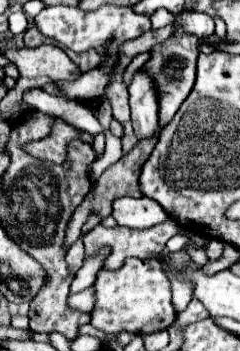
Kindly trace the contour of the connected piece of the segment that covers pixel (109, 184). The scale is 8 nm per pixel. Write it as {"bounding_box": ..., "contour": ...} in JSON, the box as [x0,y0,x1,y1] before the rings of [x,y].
{"bounding_box":[66,138,158,248],"contour":[[[144,138],[144,140],[138,140],[138,144],[136,144],[128,154],[124,154],[116,164],[108,166],[108,168],[102,172],[102,176],[96,180],[94,192],[90,192],[90,194],[86,196],[86,200],[78,206],[76,214],[72,216],[72,220],[70,220],[70,224],[68,224],[68,230],[66,230],[66,248],[70,248],[72,242],[80,238],[80,228],[82,228],[82,224],[88,220],[90,208],[96,210],[102,218],[106,218],[106,216],[110,216],[110,206],[112,206],[112,202],[114,202],[116,198],[120,198],[120,196],[136,196],[136,198],[142,196],[140,186],[138,186],[138,176],[140,176],[142,164],[148,160],[148,156],[150,156],[150,152],[152,152],[156,140],[158,140],[158,138]]]}

